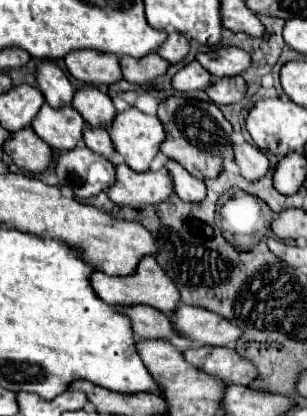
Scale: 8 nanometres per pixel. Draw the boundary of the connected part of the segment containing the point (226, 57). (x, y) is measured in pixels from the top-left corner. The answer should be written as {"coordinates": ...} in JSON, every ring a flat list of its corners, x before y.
{"coordinates":[[220,47,210,53,200,53,200,55,196,55,196,59,216,79,242,75,252,65,250,55,238,47]]}

